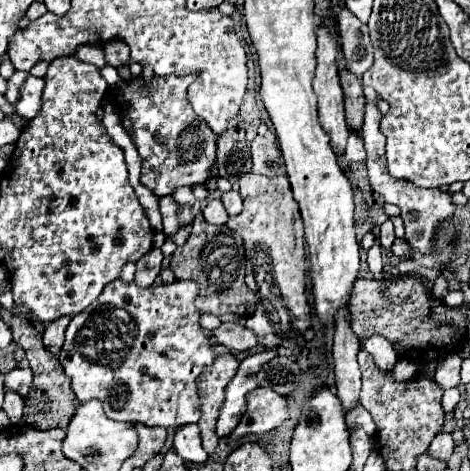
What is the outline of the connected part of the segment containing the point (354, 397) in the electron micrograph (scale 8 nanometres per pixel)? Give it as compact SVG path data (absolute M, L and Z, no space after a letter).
M339 312L335 320L335 342L333 342L333 360L335 360L335 386L337 398L345 412L351 412L359 406L361 390L361 372L357 364L357 352L361 350L357 336L349 326L349 312Z

